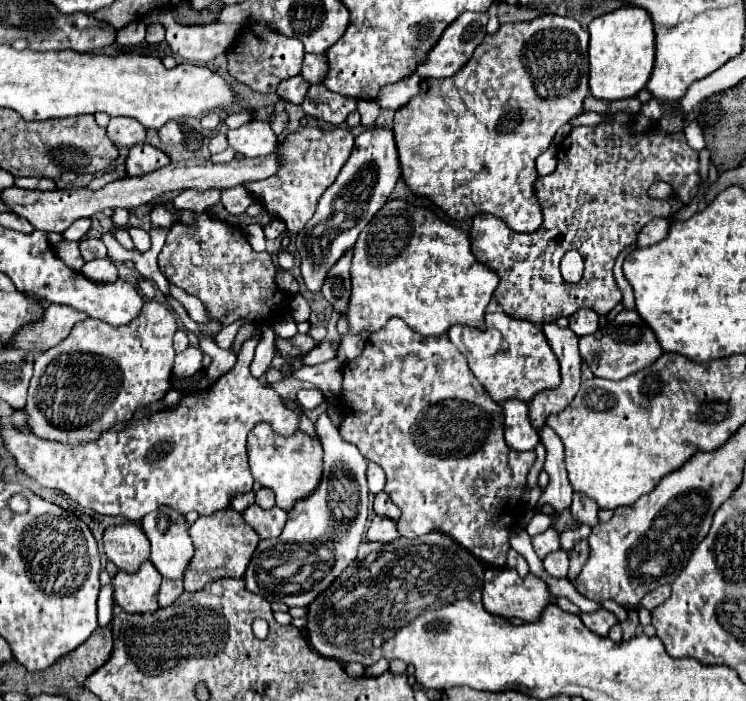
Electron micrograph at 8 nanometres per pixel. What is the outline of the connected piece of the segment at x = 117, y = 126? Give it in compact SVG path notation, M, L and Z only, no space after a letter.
M113 117L107 125L107 135L119 147L133 147L145 141L145 127L131 117Z

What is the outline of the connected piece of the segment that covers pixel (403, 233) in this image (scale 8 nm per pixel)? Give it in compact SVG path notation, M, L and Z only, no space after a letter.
M391 199L361 231L351 261L351 299L345 311L349 321L347 335L359 335L363 331L379 331L391 317L403 319L413 331L421 335L443 335L453 325L467 325L475 329L485 327L485 309L493 297L499 277L479 263L471 253L469 237L453 225L437 219L429 209L413 207L409 201Z

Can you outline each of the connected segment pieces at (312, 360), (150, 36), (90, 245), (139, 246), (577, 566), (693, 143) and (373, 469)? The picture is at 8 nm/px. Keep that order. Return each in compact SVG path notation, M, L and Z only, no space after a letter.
M339 339L339 341L333 341L333 343L323 341L321 345L317 345L315 349L311 349L311 351L305 355L303 363L305 363L305 365L317 365L317 363L323 363L323 361L333 359L333 357L337 355L339 345L341 345L341 339Z
M151 23L151 25L147 25L147 37L145 37L147 43L159 45L163 39L165 39L165 31L163 31L163 25L161 25L161 23Z
M85 237L85 239L79 241L79 247L81 247L81 257L85 261L93 261L93 259L99 259L99 257L107 257L107 249L101 243L101 239Z
M131 227L129 229L129 235L135 243L135 249L137 251L147 251L151 247L151 241L149 241L149 233L143 231L143 229L137 229L137 227Z
M581 541L581 543L577 543L575 545L575 549L571 551L571 567L569 567L569 581L575 581L577 579L577 575L579 575L579 571L583 569L583 565L585 565L585 561L587 561L587 557L589 557L589 545L587 545L587 541Z
M693 121L689 127L685 127L685 137L687 137L687 143L689 143L691 149L695 149L695 151L703 151L705 149L703 133L701 133L697 121Z
M369 463L367 483L369 483L369 491L371 491L373 495L375 495L375 493L381 493L383 487L385 487L385 473L383 473L375 463Z

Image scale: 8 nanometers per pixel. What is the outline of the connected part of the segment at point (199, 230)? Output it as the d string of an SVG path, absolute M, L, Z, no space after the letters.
M207 213L195 215L193 225L177 222L170 229L163 251L159 253L159 269L169 283L199 297L211 317L223 325L239 317L259 323L263 317L285 307L287 295L275 285L277 267L269 253L257 253L249 245L245 233Z

